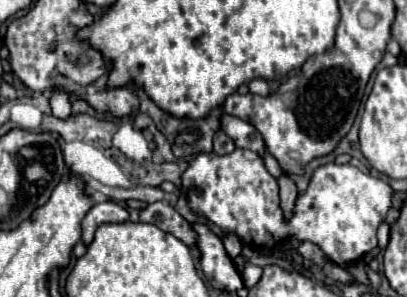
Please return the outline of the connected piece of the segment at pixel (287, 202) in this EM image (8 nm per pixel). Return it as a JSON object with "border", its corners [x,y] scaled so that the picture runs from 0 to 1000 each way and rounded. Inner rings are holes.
{"border":[[[693,589],[683,603],[688,623],[688,704],[698,717],[703,737],[717,731],[717,704],[722,704],[722,677],[727,677],[727,623],[717,616],[717,603],[708,589]]]}

